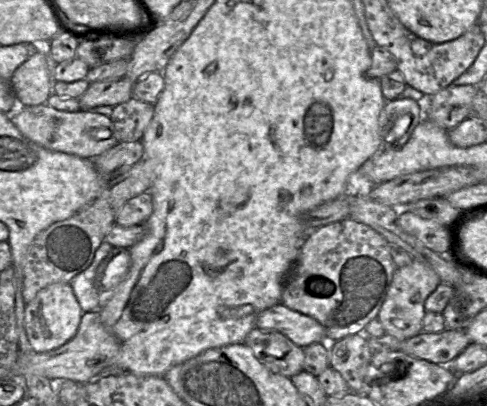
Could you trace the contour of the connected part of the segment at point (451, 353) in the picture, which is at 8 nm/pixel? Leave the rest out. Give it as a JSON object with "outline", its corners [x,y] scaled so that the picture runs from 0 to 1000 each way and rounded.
{"outline":[[[916,808],[901,820],[867,815],[823,840],[821,865],[893,897],[922,901],[965,845],[955,813]]]}

